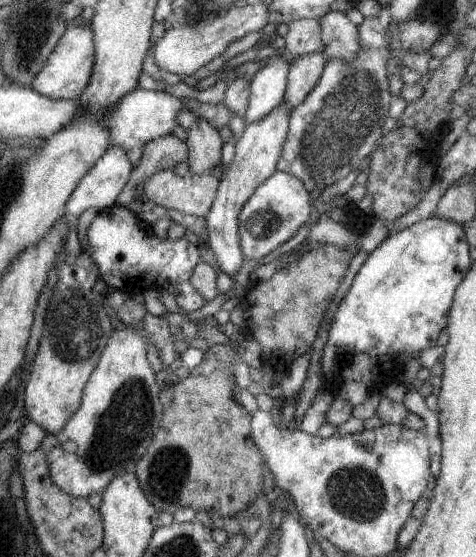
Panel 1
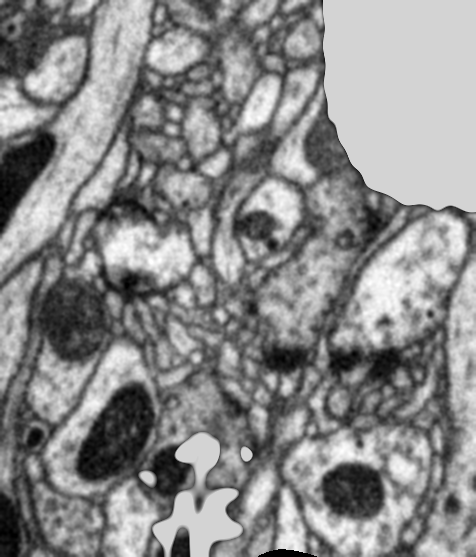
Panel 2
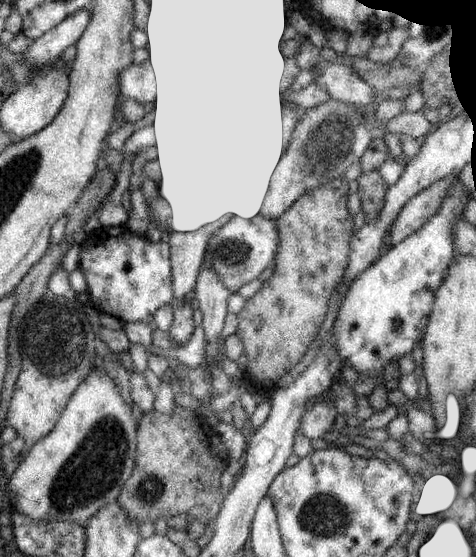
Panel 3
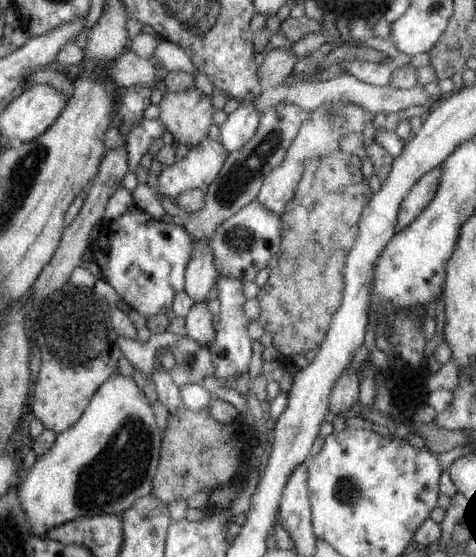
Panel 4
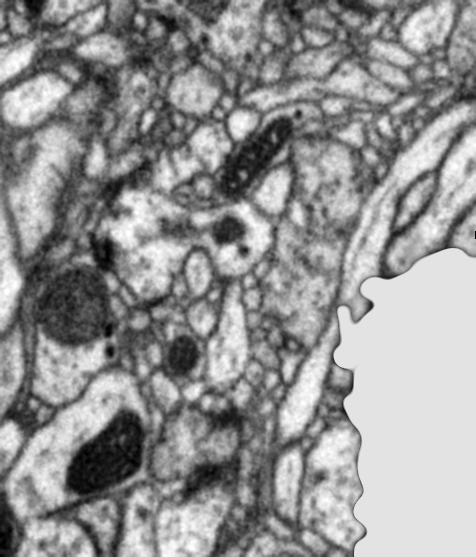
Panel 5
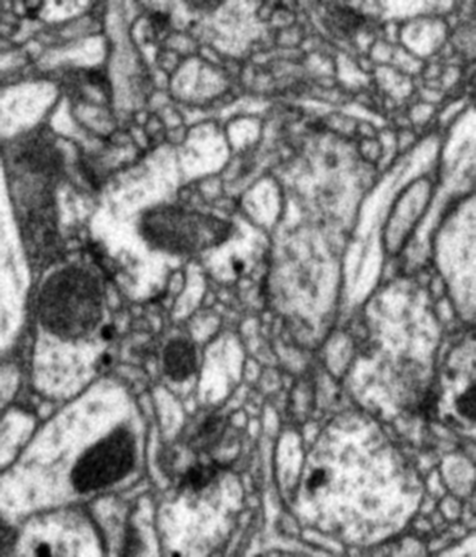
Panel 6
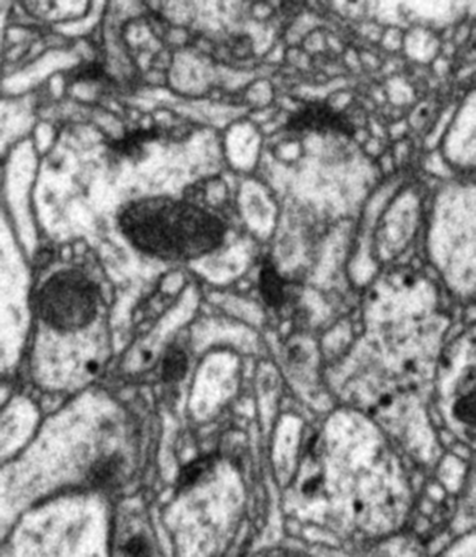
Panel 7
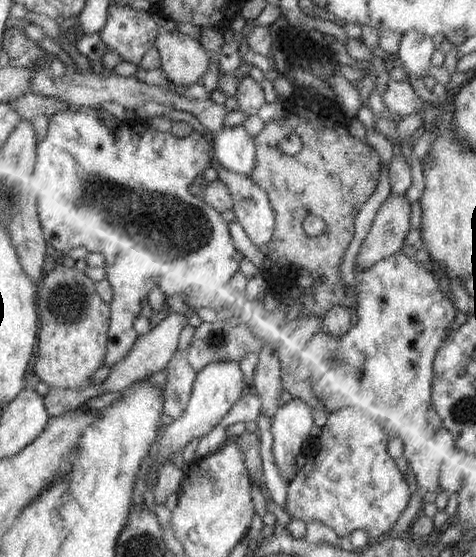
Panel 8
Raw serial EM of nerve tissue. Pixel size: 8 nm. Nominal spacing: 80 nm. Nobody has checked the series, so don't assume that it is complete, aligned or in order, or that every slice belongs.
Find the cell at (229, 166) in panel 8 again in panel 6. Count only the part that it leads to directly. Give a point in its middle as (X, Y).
(243, 132)

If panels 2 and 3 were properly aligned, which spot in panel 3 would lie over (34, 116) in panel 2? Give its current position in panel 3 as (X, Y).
(17, 139)

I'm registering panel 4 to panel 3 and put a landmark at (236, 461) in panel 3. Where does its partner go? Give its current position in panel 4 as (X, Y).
(263, 446)

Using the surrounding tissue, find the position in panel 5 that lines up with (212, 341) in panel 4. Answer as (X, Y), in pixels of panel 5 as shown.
(211, 328)

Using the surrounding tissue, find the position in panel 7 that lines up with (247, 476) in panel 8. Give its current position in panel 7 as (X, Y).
(243, 474)

